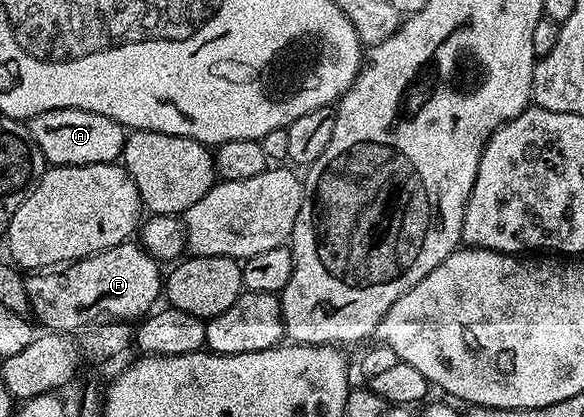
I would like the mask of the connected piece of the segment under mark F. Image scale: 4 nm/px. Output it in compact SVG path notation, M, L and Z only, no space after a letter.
M128 239L100 253L94 253L79 261L64 264L58 271L32 272L25 281L28 301L31 304L31 313L36 322L39 320L43 324L44 330L68 335L78 334L80 331L100 323L109 321L130 322L131 317L135 317L134 319L142 318L152 312L153 306L156 304L154 301L158 297L160 300L161 273L159 277L159 269L161 269L160 262L150 257L143 250L142 245Z

